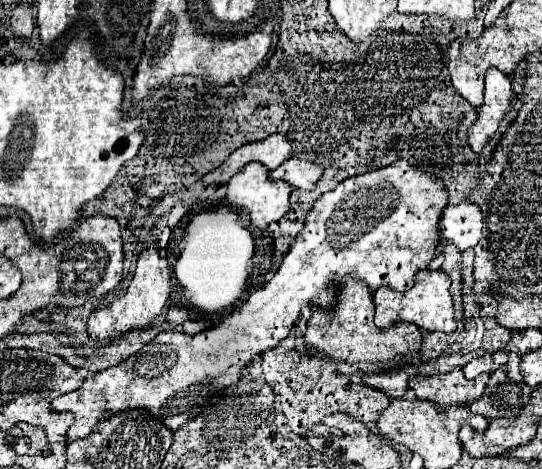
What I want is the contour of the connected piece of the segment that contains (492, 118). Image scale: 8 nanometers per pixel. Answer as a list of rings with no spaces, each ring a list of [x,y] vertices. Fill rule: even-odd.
[[[496,68],[488,70],[484,106],[478,110],[478,122],[468,132],[468,142],[476,154],[482,154],[488,140],[496,134],[502,118],[512,108],[512,100],[514,92],[510,78]]]

